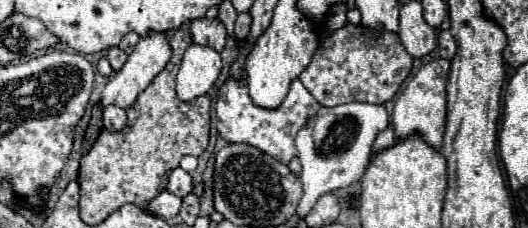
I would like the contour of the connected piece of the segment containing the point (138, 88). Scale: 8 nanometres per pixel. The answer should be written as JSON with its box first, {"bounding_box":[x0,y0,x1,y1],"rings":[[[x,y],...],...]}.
{"bounding_box":[100,32,172,108],"rings":[[[148,32],[148,36],[142,36],[140,42],[134,46],[132,54],[128,56],[126,64],[122,66],[122,70],[114,72],[110,76],[110,82],[106,84],[104,92],[102,92],[102,100],[100,104],[102,106],[108,106],[108,104],[116,104],[116,106],[122,106],[122,108],[128,108],[136,98],[138,94],[144,92],[144,88],[164,70],[164,66],[168,64],[172,56],[172,48],[170,48],[170,42],[168,42],[168,36],[166,32]]]}

